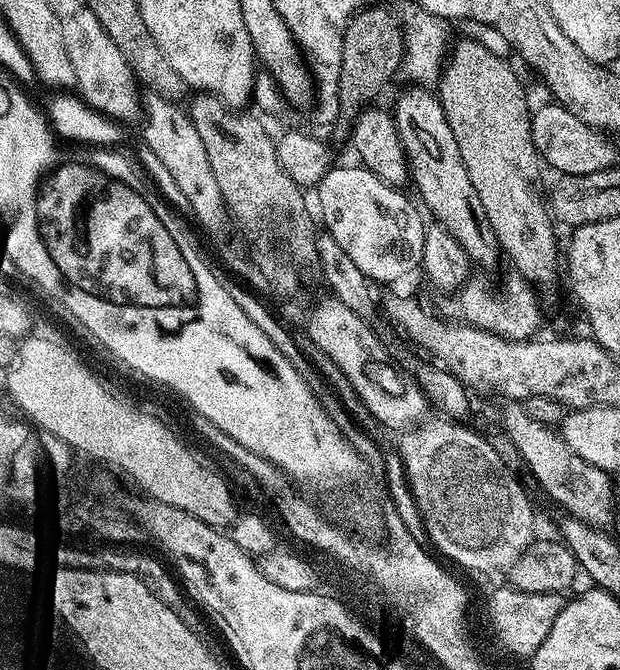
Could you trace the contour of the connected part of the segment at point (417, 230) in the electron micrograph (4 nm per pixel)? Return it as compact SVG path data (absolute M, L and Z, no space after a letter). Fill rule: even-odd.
M333 166L330 171L322 178L322 182L318 185L318 193L320 192L320 212L324 215L324 224L327 235L334 238L334 242L338 242L338 246L342 246L342 250L346 250L346 254L350 254L350 258L354 258L354 263L358 265L358 270L362 270L362 274L368 276L369 281L377 282L381 280L382 283L388 284L391 280L404 280L412 271L419 269L424 263L424 234L426 231L426 223L420 217L421 209L411 204L402 193L396 188L391 188L386 181L380 176L375 176L377 173L373 169L365 168L363 166L355 166L356 168L340 168L340 166Z

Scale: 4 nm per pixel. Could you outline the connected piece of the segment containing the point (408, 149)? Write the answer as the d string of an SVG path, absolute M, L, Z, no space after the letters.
M424 86L406 88L396 100L394 115L404 147L406 168L412 171L412 180L424 199L423 207L428 207L440 219L437 220L439 225L458 238L473 265L488 268L502 260L500 243L494 234L494 226L490 226L490 218L486 218L482 198L478 198L478 190L474 190L474 182L470 182L470 174L462 162L462 150L458 150L450 122L446 122L439 95Z

